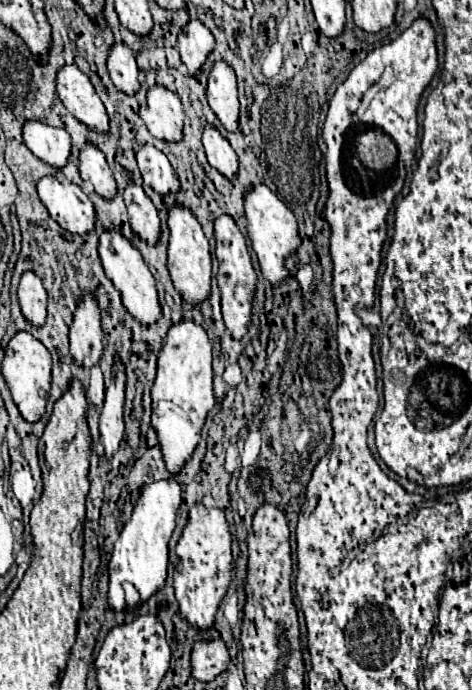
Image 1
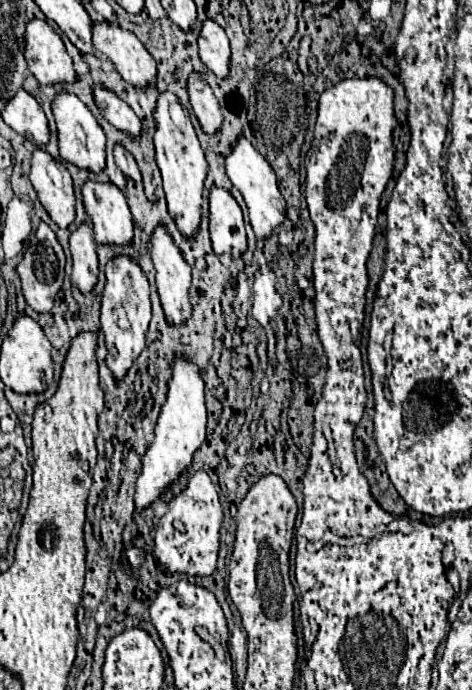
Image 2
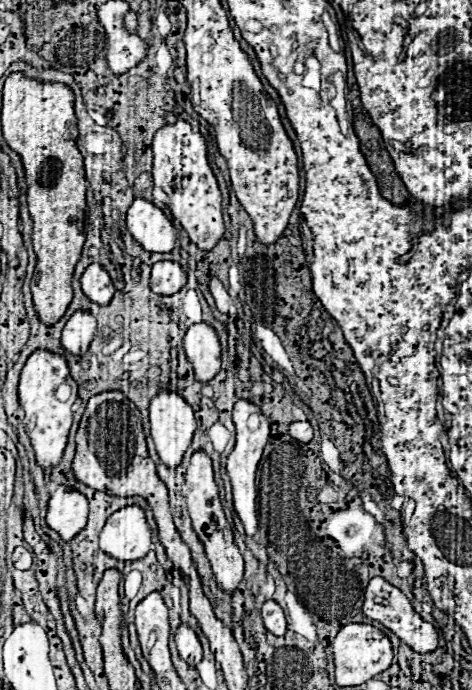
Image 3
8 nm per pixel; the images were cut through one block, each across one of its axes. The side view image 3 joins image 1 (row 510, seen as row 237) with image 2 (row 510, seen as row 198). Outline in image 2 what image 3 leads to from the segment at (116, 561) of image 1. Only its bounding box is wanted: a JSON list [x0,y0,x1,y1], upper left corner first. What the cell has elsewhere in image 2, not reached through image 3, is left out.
[134,358,206,512]

